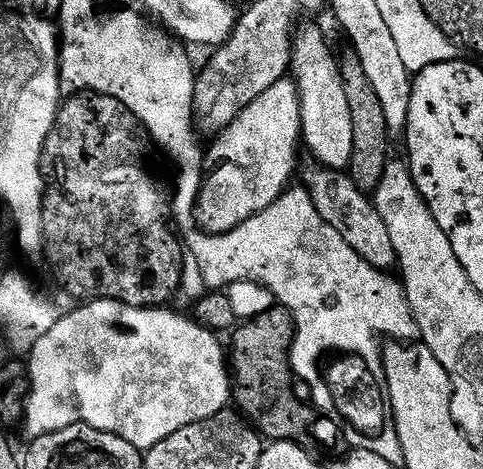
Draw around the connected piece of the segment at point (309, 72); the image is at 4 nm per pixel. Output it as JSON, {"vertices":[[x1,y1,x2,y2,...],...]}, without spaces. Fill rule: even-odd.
{"vertices":[[304,27,292,37,290,75,300,102,300,138,315,162,333,169,347,168,350,161,350,108,342,90,340,68,324,35,316,27]]}

